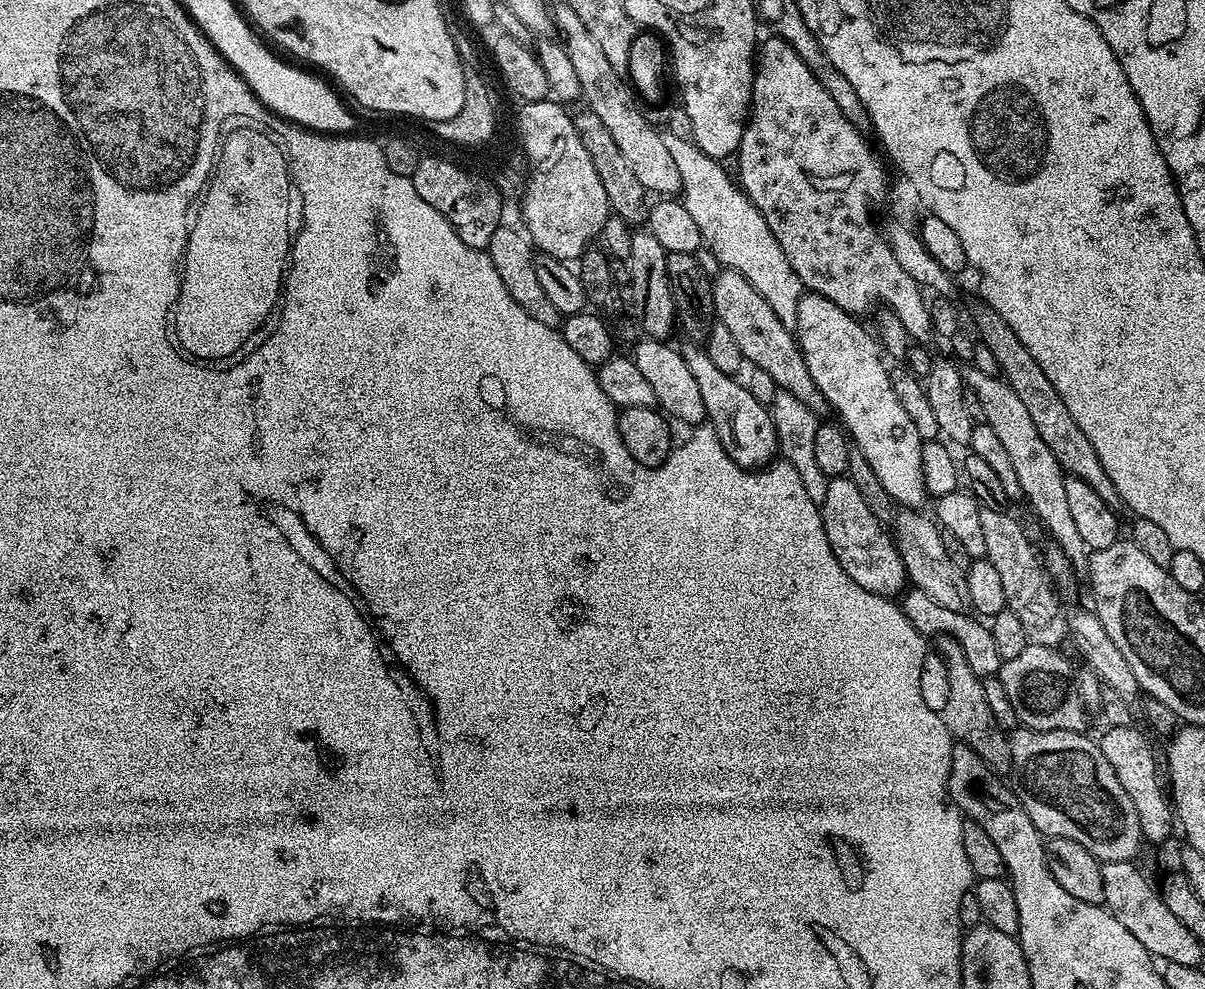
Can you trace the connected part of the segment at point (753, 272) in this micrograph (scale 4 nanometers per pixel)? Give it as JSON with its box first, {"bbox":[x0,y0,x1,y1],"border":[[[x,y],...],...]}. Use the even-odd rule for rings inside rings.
{"bbox":[663,131,806,329],"border":[[[670,131],[663,133],[666,142],[666,150],[670,150],[670,158],[674,158],[674,166],[678,166],[680,175],[680,192],[683,203],[689,206],[696,204],[724,204],[724,212],[732,224],[719,224],[712,220],[707,224],[704,218],[698,219],[700,239],[705,249],[709,248],[725,269],[742,274],[766,303],[774,314],[778,314],[778,322],[782,322],[787,328],[795,329],[798,318],[798,302],[806,289],[801,284],[798,274],[794,274],[794,266],[786,258],[782,246],[778,246],[778,238],[766,226],[762,214],[743,195],[730,177],[724,173],[719,159],[707,156],[701,148],[696,147],[692,140],[678,138]]]}

